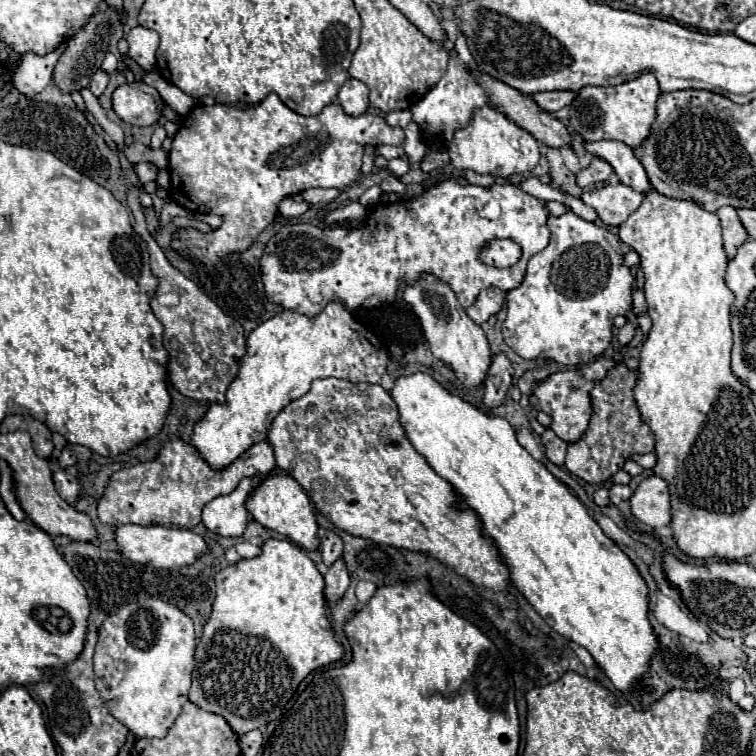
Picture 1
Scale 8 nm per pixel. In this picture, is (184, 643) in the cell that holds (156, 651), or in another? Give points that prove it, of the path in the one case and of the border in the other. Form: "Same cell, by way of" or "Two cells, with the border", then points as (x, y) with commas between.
Same cell, by way of (175, 655)

